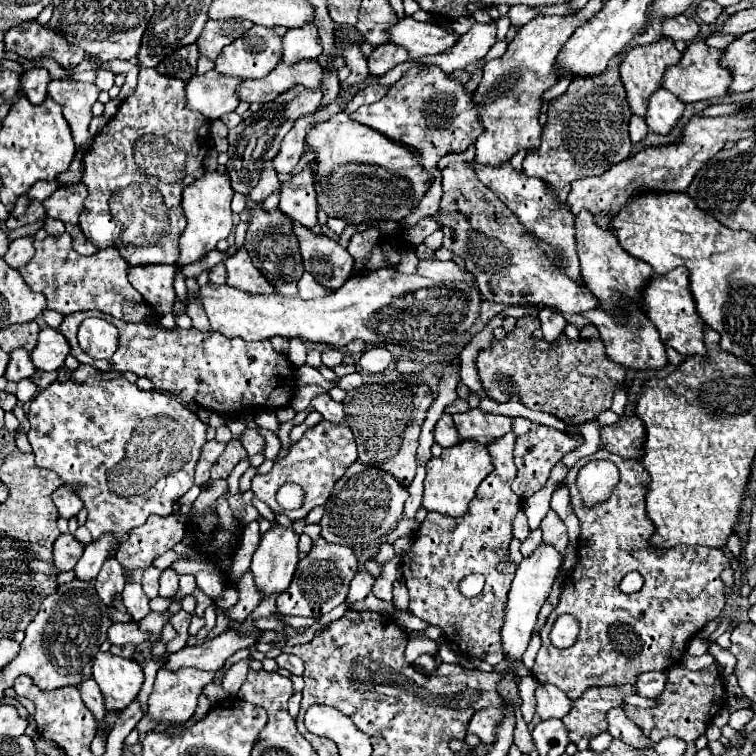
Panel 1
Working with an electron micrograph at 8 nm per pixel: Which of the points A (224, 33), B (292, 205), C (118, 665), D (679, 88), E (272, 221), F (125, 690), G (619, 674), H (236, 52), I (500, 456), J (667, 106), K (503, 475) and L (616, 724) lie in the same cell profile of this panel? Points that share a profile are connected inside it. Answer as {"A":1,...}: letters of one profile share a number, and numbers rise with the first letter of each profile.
{"A":1,"B":2,"C":3,"D":4,"E":5,"F":3,"G":6,"H":7,"I":8,"J":9,"K":8,"L":10}

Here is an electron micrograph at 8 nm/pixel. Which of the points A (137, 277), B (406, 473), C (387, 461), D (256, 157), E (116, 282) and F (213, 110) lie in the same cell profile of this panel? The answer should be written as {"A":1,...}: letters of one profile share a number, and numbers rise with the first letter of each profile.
{"A":1,"B":2,"C":2,"D":3,"E":4,"F":5}

